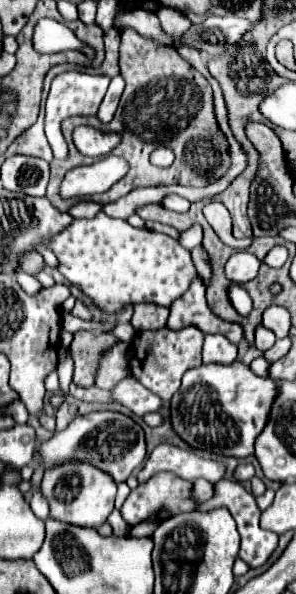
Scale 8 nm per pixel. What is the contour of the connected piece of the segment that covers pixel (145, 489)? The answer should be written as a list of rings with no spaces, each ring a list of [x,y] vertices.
[[[157,473],[147,483],[141,483],[131,491],[121,513],[133,527],[157,511],[161,511],[163,517],[171,517],[183,511],[193,511],[195,505],[197,503],[191,499],[189,481],[183,481],[171,473]]]

